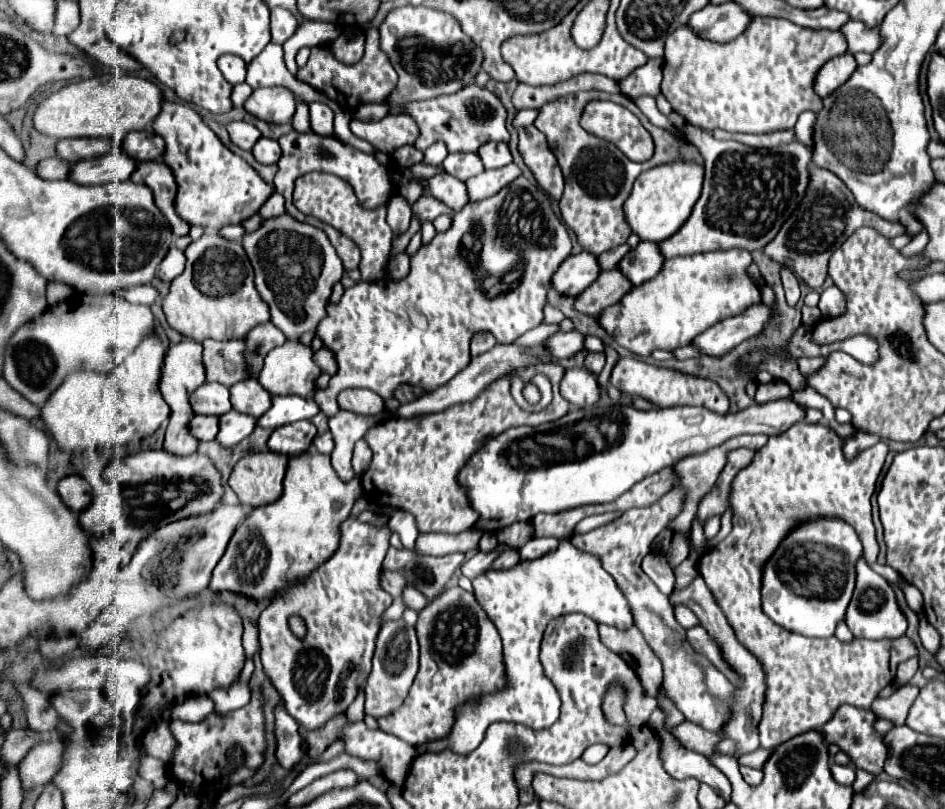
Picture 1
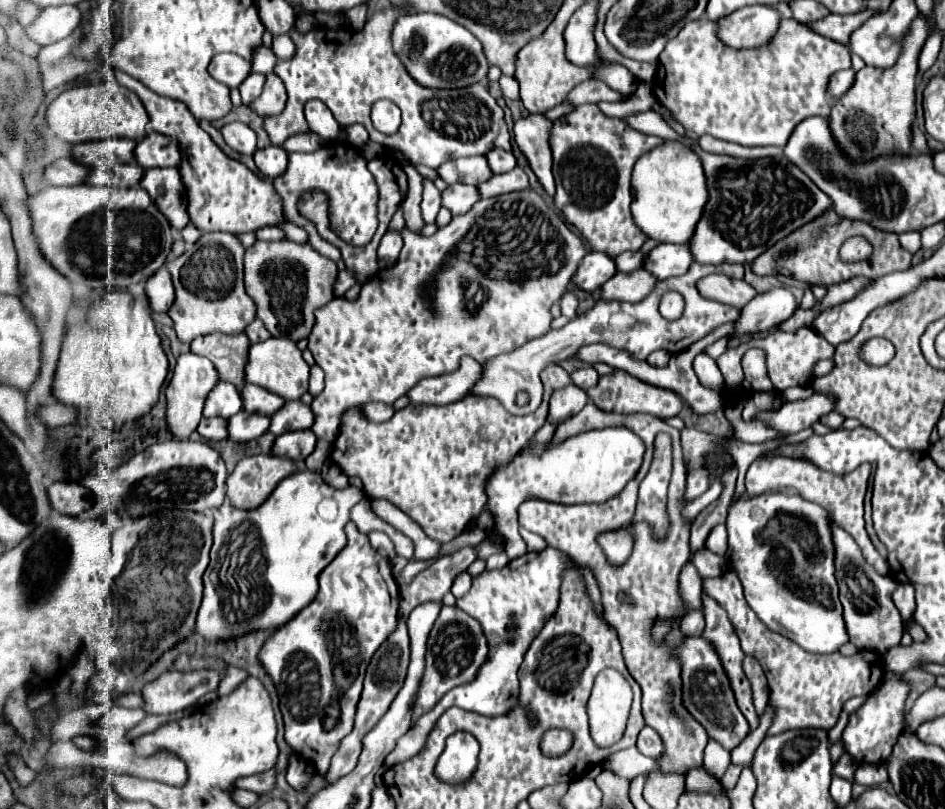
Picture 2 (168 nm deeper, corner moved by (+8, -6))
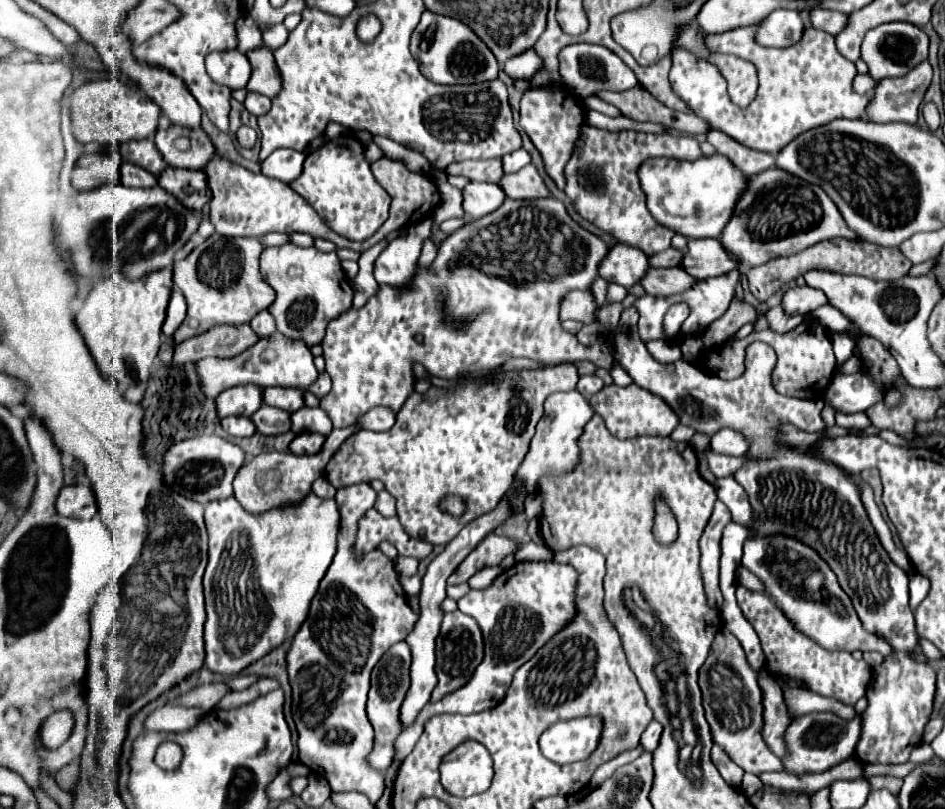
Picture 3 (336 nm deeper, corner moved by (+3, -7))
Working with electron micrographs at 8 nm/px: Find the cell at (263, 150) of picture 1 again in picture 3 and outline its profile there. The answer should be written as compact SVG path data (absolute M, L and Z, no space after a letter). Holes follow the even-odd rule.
M277 149L273 151L263 163L263 175L271 179L279 179L283 183L291 183L301 175L305 161L305 153L295 151L295 149Z

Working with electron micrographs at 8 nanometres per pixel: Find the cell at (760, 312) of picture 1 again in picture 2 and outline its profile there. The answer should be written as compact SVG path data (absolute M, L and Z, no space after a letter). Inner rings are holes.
M772 288L766 294L758 294L748 306L742 308L736 320L736 334L766 332L786 322L798 308L794 294L788 288Z

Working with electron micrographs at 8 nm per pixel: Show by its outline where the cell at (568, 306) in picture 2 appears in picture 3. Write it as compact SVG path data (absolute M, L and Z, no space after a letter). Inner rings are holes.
M595 279L591 285L591 295L593 295L597 307L605 305L605 291L607 291L607 283L603 283L603 279Z

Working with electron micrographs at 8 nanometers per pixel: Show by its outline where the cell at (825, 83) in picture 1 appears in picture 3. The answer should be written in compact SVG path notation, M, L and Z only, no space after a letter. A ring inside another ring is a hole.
M857 75L857 77L853 79L853 91L859 93L859 95L869 93L873 87L875 87L875 81L871 79L871 75Z

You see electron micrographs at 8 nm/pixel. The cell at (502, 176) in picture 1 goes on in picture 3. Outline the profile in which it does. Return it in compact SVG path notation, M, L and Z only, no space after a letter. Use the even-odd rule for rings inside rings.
M527 165L513 175L505 175L499 181L499 187L511 199L535 199L535 197L549 195L541 175L537 173L537 169L533 165Z

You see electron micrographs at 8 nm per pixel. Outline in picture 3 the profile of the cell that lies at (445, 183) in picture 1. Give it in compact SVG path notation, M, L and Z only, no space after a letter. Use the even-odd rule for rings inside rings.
M467 183L463 189L463 211L467 217L479 219L489 215L503 203L505 195L493 183Z

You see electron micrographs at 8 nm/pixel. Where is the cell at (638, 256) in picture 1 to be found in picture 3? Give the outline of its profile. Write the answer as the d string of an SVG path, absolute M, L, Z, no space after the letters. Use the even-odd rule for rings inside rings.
M689 239L681 269L695 279L709 279L737 269L737 263L725 253L717 239Z

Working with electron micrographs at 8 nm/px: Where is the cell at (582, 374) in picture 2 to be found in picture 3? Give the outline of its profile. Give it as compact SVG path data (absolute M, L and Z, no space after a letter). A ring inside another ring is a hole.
M583 375L583 377L579 377L579 383L577 383L577 391L583 395L583 397L591 397L591 395L595 395L597 391L601 391L603 389L603 379L599 379L597 375Z

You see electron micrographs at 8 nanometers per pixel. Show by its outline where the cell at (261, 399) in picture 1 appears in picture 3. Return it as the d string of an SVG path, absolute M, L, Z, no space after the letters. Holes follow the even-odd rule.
M267 387L263 389L263 403L269 407L277 407L283 411L297 411L303 403L303 391L299 389L287 389L287 387Z

